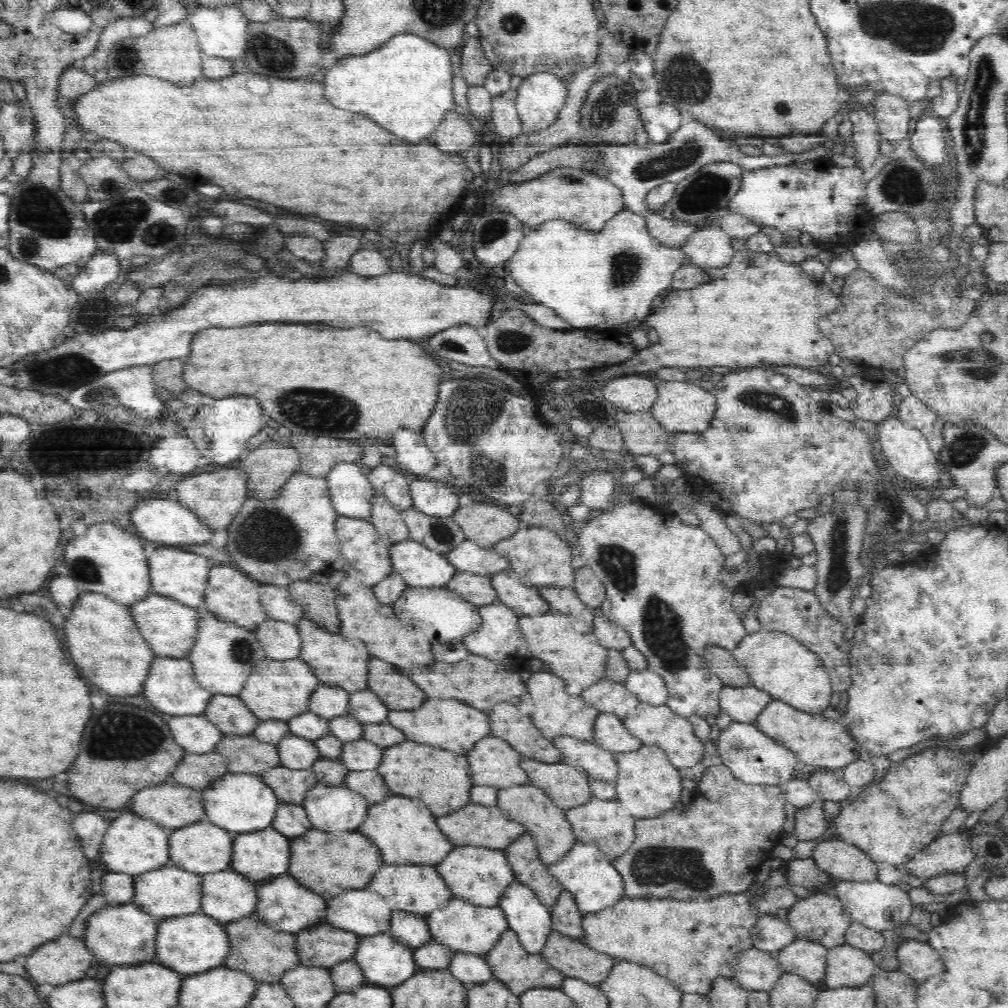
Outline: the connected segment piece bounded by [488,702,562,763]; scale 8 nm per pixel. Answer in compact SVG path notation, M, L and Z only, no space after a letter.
M502 702L488 714L492 734L506 740L524 758L544 763L562 762L562 751L554 746L552 740L544 738L540 730L532 726L530 718L518 712L518 708Z

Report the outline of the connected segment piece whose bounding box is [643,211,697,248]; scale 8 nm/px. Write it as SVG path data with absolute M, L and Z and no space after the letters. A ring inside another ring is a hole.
M648 213L643 216L649 233L657 238L663 245L674 248L683 248L689 236L696 232L697 227L688 223L674 222L658 213Z

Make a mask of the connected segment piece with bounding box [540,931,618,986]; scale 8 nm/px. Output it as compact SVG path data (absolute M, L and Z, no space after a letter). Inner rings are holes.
M553 931L541 950L541 956L552 968L566 977L577 978L591 985L605 981L618 960L589 948L581 940L570 939Z

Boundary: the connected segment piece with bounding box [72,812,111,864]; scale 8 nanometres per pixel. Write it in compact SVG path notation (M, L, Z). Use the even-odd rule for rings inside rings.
M82 812L82 814L78 814L78 816L74 818L74 822L72 822L74 832L78 834L78 838L80 838L80 842L82 842L84 854L86 854L88 858L92 858L92 860L98 860L100 864L103 863L99 858L99 852L102 846L103 836L105 835L110 823L111 820L106 820L106 818L102 818L100 814L94 814L94 812Z

